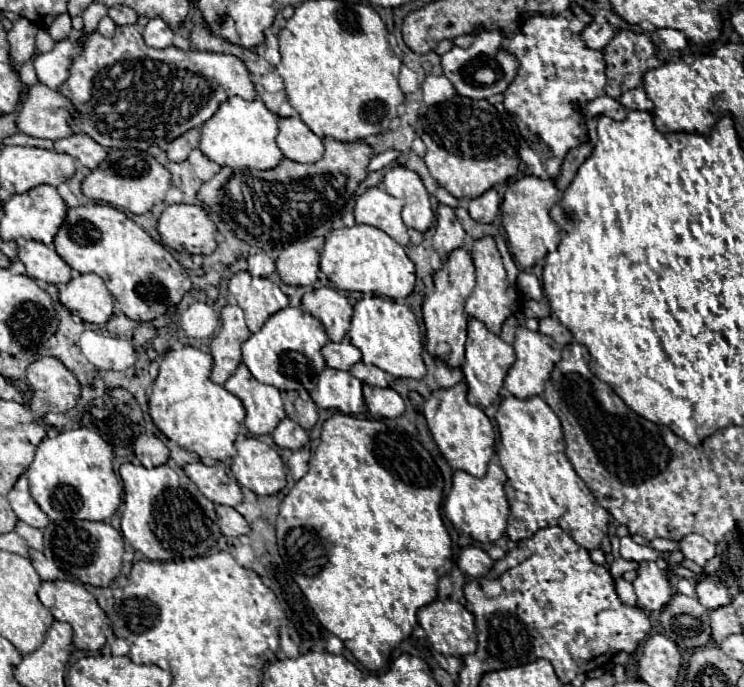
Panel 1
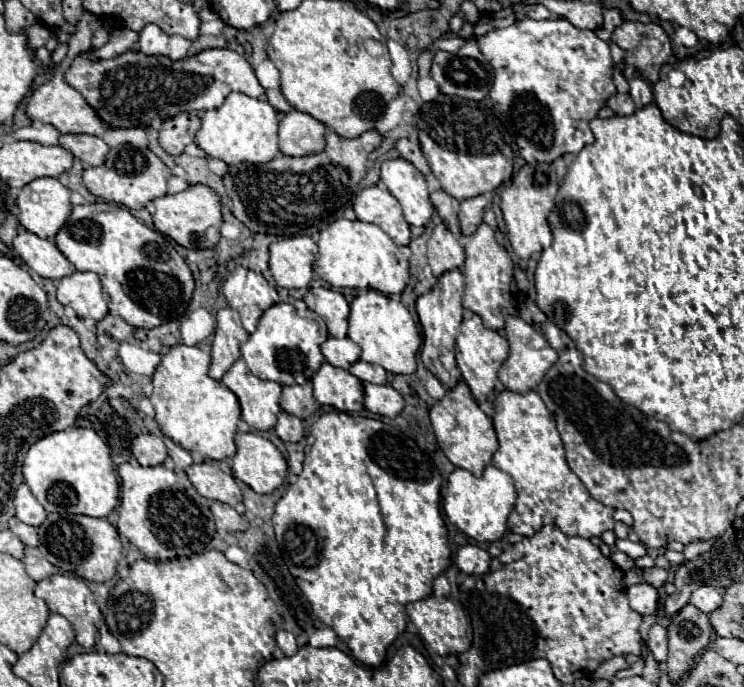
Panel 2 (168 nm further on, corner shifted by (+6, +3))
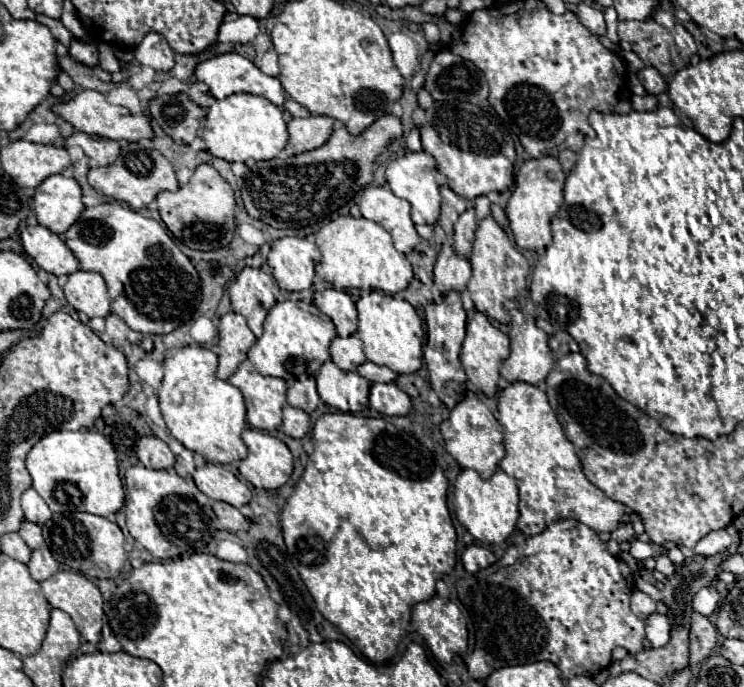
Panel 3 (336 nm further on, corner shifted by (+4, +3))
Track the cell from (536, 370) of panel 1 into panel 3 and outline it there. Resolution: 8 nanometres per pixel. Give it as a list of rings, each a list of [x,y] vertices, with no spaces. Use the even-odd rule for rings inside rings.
[[[515,309],[515,311],[511,311],[511,333],[509,333],[509,339],[511,339],[511,353],[503,361],[501,375],[507,381],[511,381],[511,383],[513,381],[525,381],[525,383],[531,383],[531,385],[541,385],[547,379],[547,375],[553,369],[553,365],[555,365],[555,355],[549,349],[547,333],[541,331],[535,325],[533,317],[523,315],[521,311]]]

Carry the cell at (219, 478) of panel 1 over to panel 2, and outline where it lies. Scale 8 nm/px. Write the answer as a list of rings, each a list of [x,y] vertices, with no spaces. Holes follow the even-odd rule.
[[[193,463],[185,469],[185,473],[197,493],[207,499],[215,499],[231,507],[235,507],[243,499],[235,479],[229,473],[221,471],[215,463]]]

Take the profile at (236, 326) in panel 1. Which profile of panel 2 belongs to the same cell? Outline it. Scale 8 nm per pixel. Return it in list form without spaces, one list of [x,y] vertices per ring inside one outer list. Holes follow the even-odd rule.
[[[231,307],[217,311],[217,329],[211,345],[211,369],[209,377],[221,381],[227,369],[241,357],[239,345],[247,341],[247,331],[241,325],[239,313]]]

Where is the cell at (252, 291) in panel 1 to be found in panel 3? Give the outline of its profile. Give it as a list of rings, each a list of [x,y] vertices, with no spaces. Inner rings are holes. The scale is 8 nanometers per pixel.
[[[245,267],[239,277],[229,285],[231,307],[235,313],[247,319],[255,337],[263,333],[263,321],[269,309],[275,305],[275,280],[269,273],[253,267]]]

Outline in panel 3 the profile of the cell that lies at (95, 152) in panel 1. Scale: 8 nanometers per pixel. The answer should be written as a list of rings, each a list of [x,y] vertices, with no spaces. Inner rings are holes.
[[[73,133],[71,137],[65,139],[65,147],[75,147],[75,145],[79,145],[85,151],[85,155],[99,165],[111,165],[121,149],[117,141],[87,135],[87,133]]]

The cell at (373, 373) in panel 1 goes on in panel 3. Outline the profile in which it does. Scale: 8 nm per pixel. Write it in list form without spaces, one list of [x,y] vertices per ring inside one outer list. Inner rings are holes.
[[[365,361],[363,365],[357,367],[357,373],[363,375],[365,379],[369,381],[377,381],[377,383],[393,383],[397,379],[397,373],[393,373],[389,367],[383,367],[383,365],[375,365],[371,361]]]

